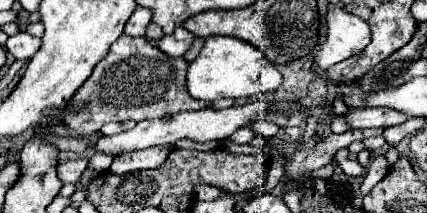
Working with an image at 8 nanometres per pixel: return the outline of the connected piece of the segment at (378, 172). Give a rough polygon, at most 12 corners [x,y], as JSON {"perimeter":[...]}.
{"perimeter":[[374,155],[360,193],[368,191],[390,171],[384,155]]}

